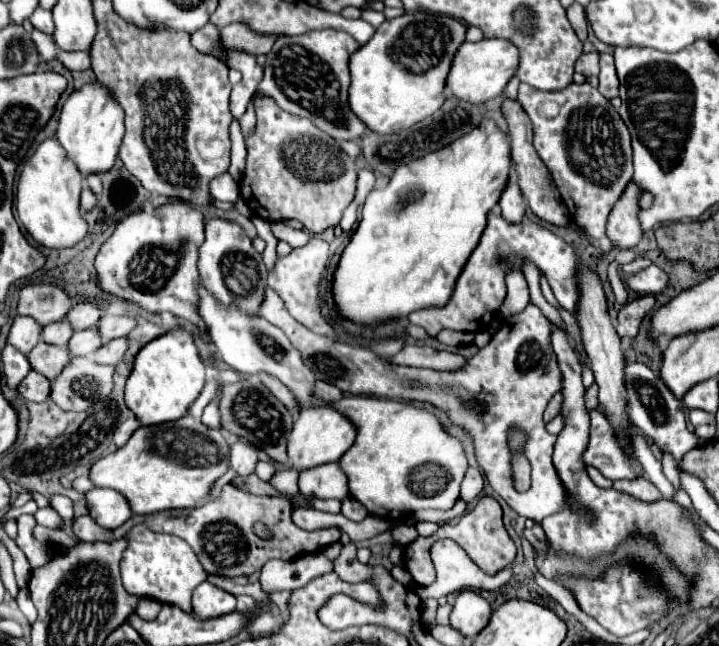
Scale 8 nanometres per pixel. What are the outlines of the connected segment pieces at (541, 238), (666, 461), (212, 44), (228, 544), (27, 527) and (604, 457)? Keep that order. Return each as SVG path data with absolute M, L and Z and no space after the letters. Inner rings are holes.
M489 213L483 237L475 247L475 251L471 253L463 273L459 275L455 293L449 299L447 307L413 313L411 323L421 325L433 337L443 329L475 331L475 333L485 331L505 299L507 293L505 275L513 269L523 269L525 261L531 261L547 277L549 287L553 289L559 305L573 313L577 305L577 285L573 279L577 273L577 255L573 253L571 245L567 245L563 239L559 239L539 223L509 223L503 217Z
M663 455L661 463L663 463L663 473L665 473L665 477L671 479L675 485L679 485L679 473L677 473L675 463L671 463L671 457L669 457L669 455ZM675 479L677 479L677 481L675 481Z
M207 23L199 31L191 33L191 43L195 43L195 47L199 51L219 53L219 49L221 49L221 45L219 45L219 27L215 27L213 23Z
M233 483L223 487L223 493L215 501L207 501L199 507L193 507L189 515L171 517L163 525L149 525L153 531L171 533L185 539L199 561L209 573L221 573L225 577L251 575L259 571L269 559L293 561L305 553L323 551L327 545L339 541L341 531L335 527L321 531L303 531L291 521L293 505L285 497L263 497L237 489ZM255 523L263 523L267 531L271 531L271 539L261 539L255 531Z
M23 514L17 518L17 525L19 519L20 525L18 527L18 535L15 542L24 552L32 569L34 570L49 563L53 558L53 552L48 546L38 542L33 538L33 535L31 535L31 533L33 533L33 529L37 525L35 518L33 518L34 516L30 514Z
M593 409L589 417L591 417L591 439L587 453L583 455L585 463L597 467L611 481L639 477L643 473L639 463L631 461L627 453L619 447L607 419L597 409Z

